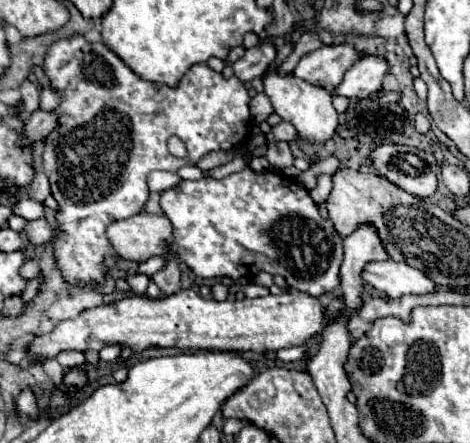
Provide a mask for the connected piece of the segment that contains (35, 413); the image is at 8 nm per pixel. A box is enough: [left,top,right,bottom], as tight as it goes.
[16,391,44,419]

